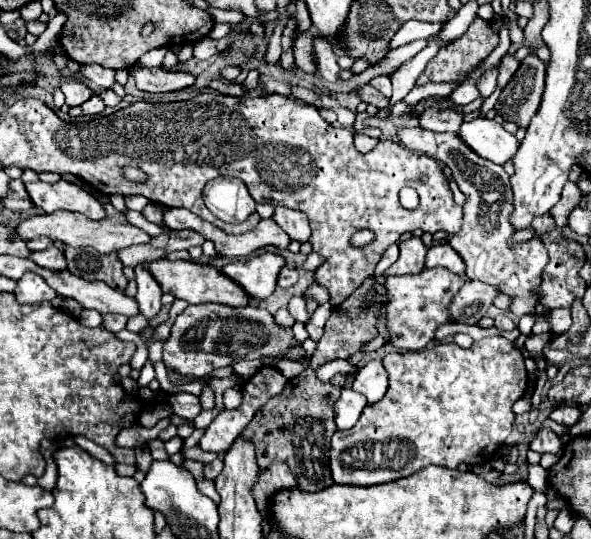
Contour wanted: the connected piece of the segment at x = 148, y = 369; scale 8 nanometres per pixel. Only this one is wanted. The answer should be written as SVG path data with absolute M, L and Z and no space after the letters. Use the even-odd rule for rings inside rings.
M149 360L146 361L136 383L138 387L146 387L155 378L155 370Z

